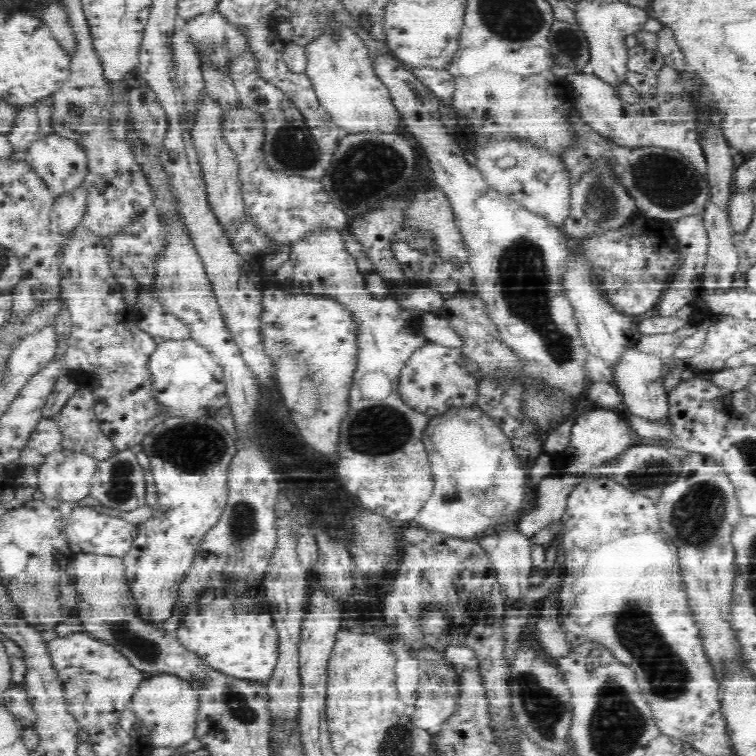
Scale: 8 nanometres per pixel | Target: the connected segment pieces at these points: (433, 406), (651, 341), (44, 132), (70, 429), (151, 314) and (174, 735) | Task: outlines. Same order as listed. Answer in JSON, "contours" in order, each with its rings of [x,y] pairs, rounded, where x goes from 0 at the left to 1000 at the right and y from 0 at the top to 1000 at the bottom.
{"contours":[[[[563,450],[544,468],[529,496],[529,524],[556,545],[579,552],[598,542],[630,538],[635,501],[618,487],[611,463]]],[[[907,430],[905,434],[884,438],[878,442],[843,443],[840,447],[841,460],[849,466],[860,466],[872,471],[878,480],[886,478],[892,468],[892,458],[899,450],[915,444],[921,439],[918,430]]],[[[66,130],[52,136],[34,139],[25,143],[16,164],[16,172],[11,175],[9,188],[15,198],[34,198],[56,181],[67,179],[67,146]]],[[[104,512],[70,554],[83,573],[85,594],[111,598],[138,610],[153,603],[156,593],[135,574],[126,534],[122,516]]],[[[201,386],[183,389],[180,405],[185,407],[185,415],[188,415],[188,423],[183,426],[185,434],[198,439],[201,444],[214,444],[220,450],[225,450],[225,447],[238,450],[243,444],[253,444],[249,429],[243,423],[233,421],[230,415],[220,413],[212,405],[212,399],[204,394]]],[[[234,892],[204,894],[185,905],[175,923],[175,937],[201,968],[201,981],[206,987],[239,987],[257,976],[263,942],[263,918],[261,907]]]]}

